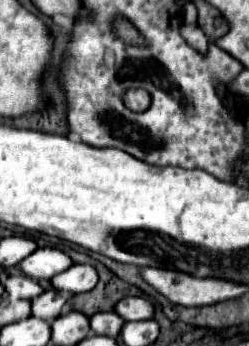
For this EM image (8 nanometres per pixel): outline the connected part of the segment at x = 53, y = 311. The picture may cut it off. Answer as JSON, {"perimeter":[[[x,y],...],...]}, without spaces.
{"perimeter":[[[43,291],[41,295],[31,299],[31,317],[37,319],[49,319],[49,323],[59,317],[61,307],[65,305],[67,297],[63,293],[55,293],[55,291]]]}

